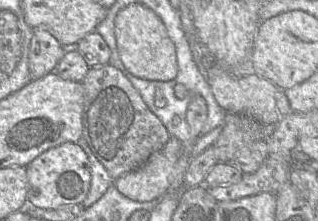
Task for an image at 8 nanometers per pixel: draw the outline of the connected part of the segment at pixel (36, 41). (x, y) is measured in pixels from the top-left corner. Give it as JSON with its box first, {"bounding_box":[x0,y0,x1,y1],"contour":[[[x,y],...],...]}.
{"bounding_box":[28,28,63,80],"contour":[[[34,28],[28,55],[31,80],[53,72],[63,55],[63,46],[49,31],[44,28]]]}

